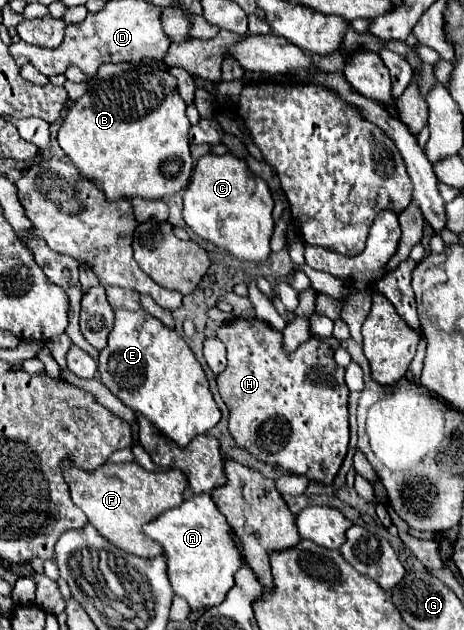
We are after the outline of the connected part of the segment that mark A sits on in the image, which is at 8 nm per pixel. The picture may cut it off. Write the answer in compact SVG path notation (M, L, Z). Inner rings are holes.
M211 494L189 496L181 506L167 510L159 518L155 518L153 522L145 524L143 530L163 546L163 550L165 550L163 554L167 556L167 562L169 562L167 574L169 574L169 582L173 586L173 592L177 596L185 598L193 610L217 606L225 600L227 592L235 586L235 572L243 566L243 554L241 554L237 538L231 534L231 526L227 524L223 514L217 510Z

